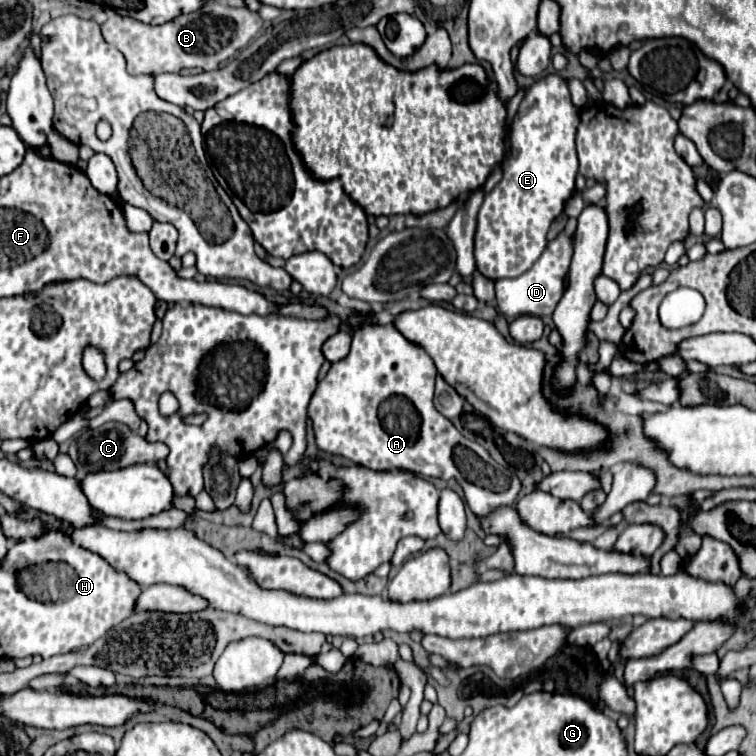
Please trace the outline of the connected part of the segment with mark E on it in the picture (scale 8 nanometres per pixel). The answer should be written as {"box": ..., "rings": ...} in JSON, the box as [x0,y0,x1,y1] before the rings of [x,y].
{"box":[475,74,579,280],"rings":[[[549,74],[535,84],[525,88],[525,96],[519,104],[519,110],[513,118],[509,148],[503,158],[503,178],[501,182],[485,194],[483,206],[477,218],[477,234],[475,234],[475,262],[483,276],[491,280],[499,278],[515,278],[521,276],[533,262],[541,256],[547,246],[547,230],[551,222],[563,212],[565,202],[575,192],[575,176],[577,176],[577,152],[575,152],[575,132],[577,132],[579,116],[569,98],[567,80],[557,74]]]}

